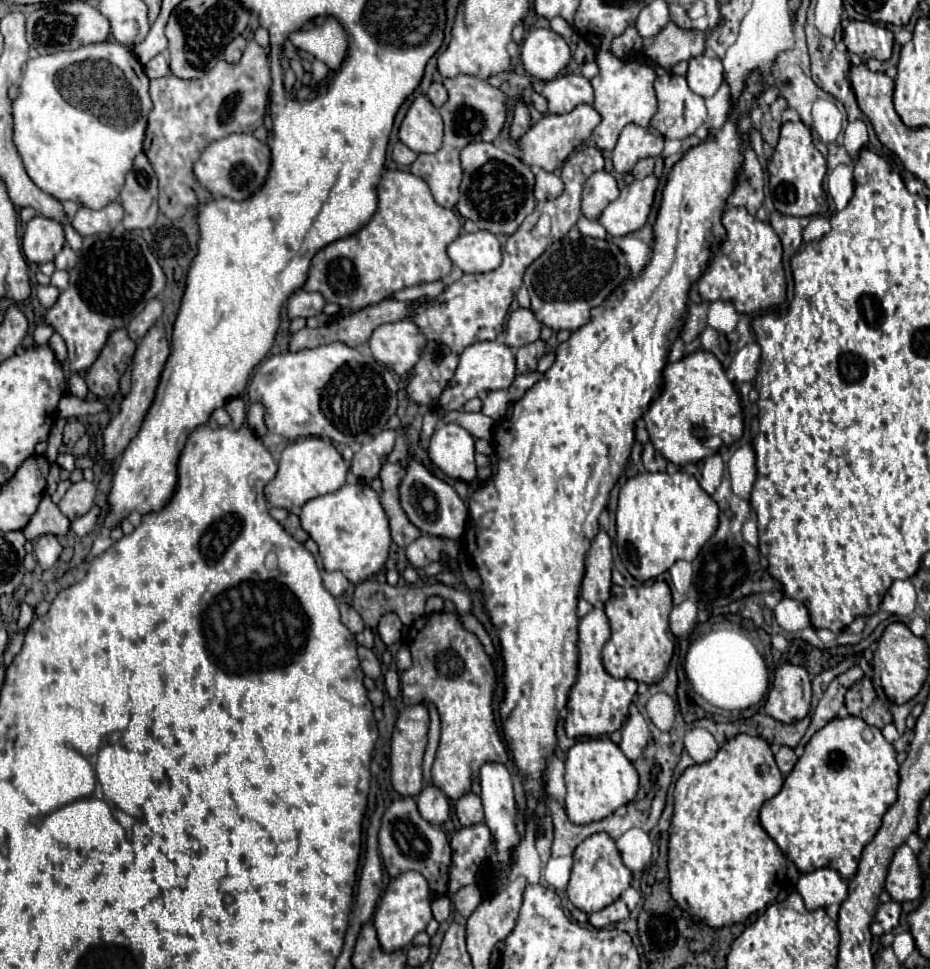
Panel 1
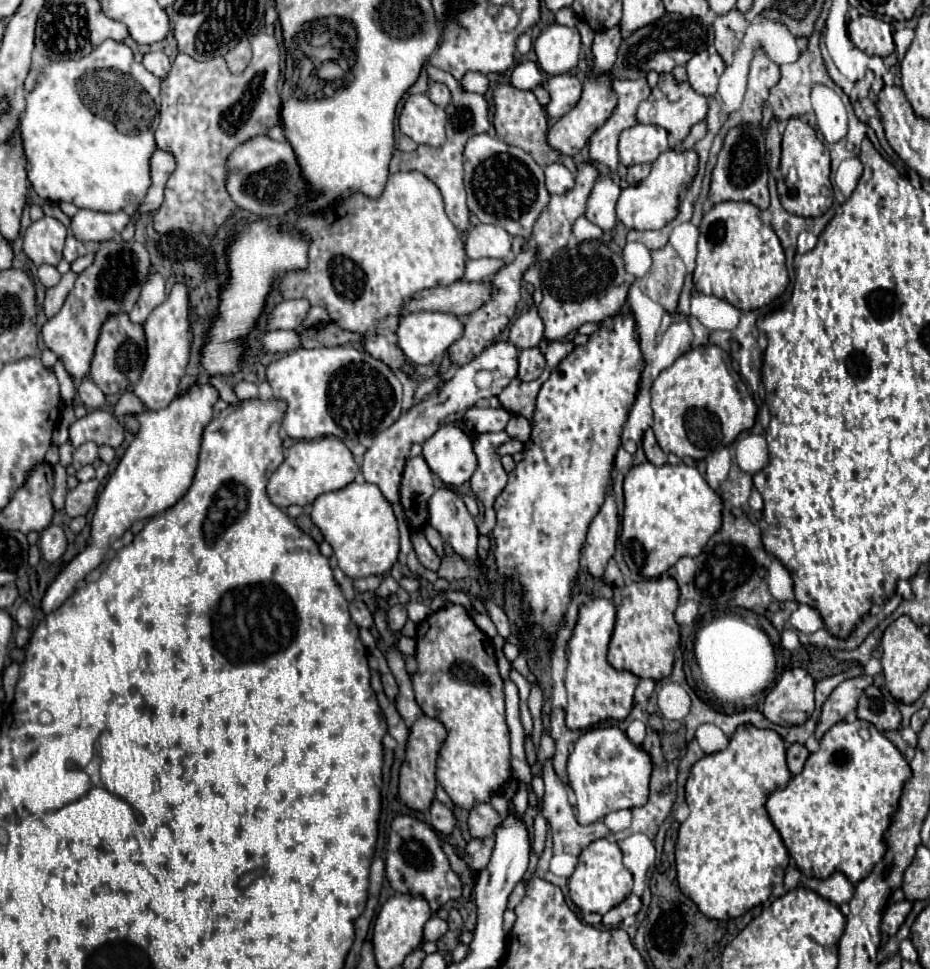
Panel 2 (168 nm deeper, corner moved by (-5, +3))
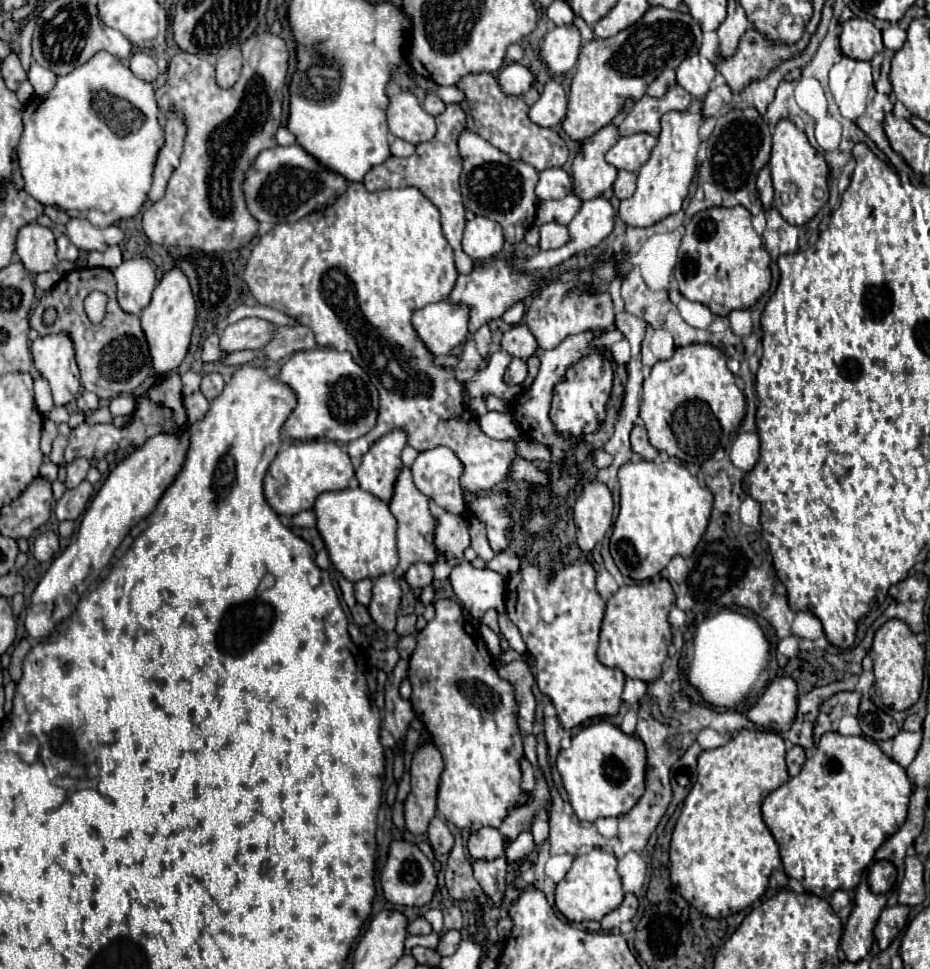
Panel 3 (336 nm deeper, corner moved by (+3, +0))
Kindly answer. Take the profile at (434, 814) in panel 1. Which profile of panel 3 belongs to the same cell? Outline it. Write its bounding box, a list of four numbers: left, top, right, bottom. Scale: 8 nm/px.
[427,816,453,856]

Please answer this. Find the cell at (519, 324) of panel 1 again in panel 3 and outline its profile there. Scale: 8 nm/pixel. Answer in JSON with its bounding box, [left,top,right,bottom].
[501,322,537,360]

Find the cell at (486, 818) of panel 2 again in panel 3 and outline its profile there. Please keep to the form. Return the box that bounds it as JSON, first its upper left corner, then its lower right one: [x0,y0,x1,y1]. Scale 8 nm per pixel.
[467,828,503,860]

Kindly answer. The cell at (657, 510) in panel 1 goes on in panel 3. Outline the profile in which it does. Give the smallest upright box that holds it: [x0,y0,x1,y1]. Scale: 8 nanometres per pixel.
[611,462,713,580]

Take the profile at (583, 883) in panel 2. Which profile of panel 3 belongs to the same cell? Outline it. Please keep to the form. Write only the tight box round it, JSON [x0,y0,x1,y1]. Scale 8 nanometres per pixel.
[555,848,623,922]

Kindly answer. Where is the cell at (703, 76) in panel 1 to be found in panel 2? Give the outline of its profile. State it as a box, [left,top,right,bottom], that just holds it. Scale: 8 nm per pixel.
[687,47,725,97]

